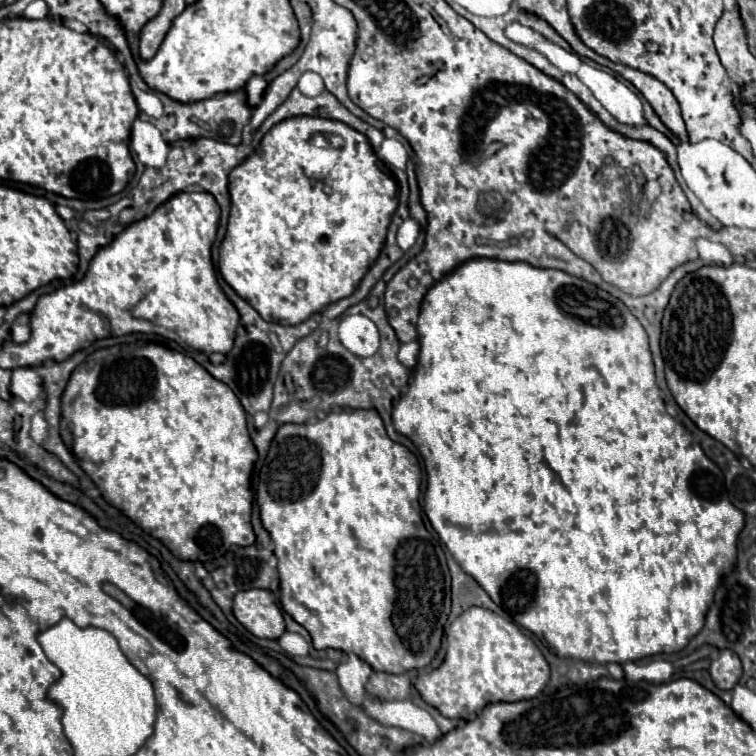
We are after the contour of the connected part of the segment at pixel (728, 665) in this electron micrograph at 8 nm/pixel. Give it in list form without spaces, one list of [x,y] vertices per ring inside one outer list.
[[[720,650],[720,656],[710,664],[710,676],[720,690],[732,690],[742,676],[740,658],[732,650]]]

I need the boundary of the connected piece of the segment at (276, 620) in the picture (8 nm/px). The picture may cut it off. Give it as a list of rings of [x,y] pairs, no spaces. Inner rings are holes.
[[[246,590],[234,596],[236,620],[254,636],[278,640],[284,634],[284,618],[270,590]]]

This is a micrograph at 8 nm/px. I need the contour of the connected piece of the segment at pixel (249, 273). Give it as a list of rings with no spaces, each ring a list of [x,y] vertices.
[[[296,116],[296,118],[288,118],[282,120],[280,124],[272,126],[268,130],[268,134],[262,138],[260,148],[248,156],[242,164],[238,164],[230,176],[228,176],[228,190],[230,190],[230,220],[228,220],[228,230],[226,236],[222,240],[220,246],[220,274],[226,280],[226,284],[230,288],[234,288],[234,292],[244,298],[246,302],[250,302],[250,306],[254,306],[254,310],[258,310],[258,314],[262,314],[262,318],[272,320],[272,322],[282,322],[282,324],[298,324],[304,322],[306,318],[310,318],[312,314],[322,312],[328,304],[334,304],[346,296],[350,296],[360,280],[364,278],[364,274],[368,272],[368,268],[376,262],[382,244],[386,240],[386,232],[388,232],[388,224],[392,220],[392,214],[398,206],[398,194],[396,194],[396,180],[392,180],[392,172],[386,164],[382,164],[368,138],[360,132],[356,132],[354,128],[346,126],[344,122],[338,120],[326,120],[326,118],[312,118],[312,116]]]

